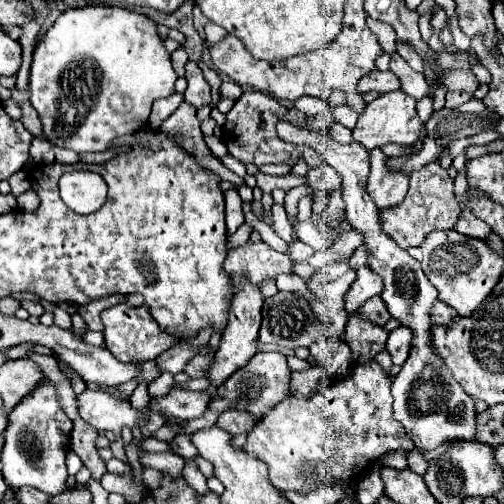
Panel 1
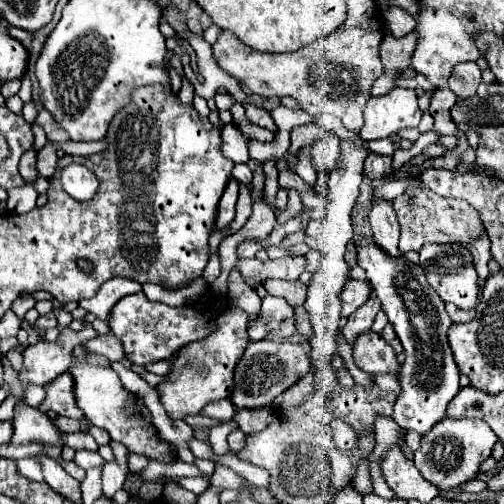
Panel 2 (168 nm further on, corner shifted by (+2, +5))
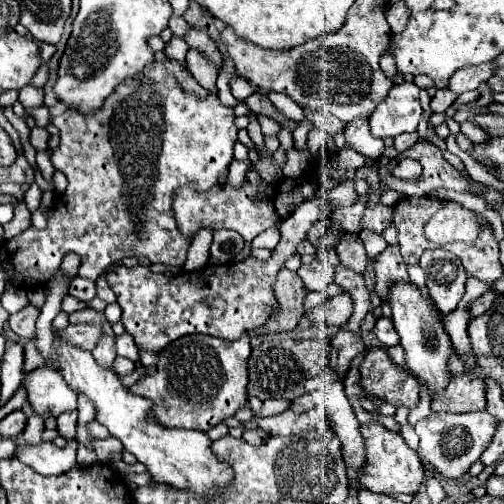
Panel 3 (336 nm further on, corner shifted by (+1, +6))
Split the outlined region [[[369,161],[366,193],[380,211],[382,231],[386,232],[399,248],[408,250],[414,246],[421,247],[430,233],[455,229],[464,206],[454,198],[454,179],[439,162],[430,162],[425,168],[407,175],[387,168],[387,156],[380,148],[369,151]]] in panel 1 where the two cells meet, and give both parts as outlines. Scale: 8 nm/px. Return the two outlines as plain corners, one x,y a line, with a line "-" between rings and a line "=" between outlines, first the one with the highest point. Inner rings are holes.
380,148
369,151
370,172
366,193
378,211
394,208
404,201
409,188
409,175
387,168
387,156
=
430,162
425,168
409,175
409,188
404,201
379,213
382,231
402,250
421,247
423,241
434,231
455,229
462,215
464,206
454,198
454,179
438,163

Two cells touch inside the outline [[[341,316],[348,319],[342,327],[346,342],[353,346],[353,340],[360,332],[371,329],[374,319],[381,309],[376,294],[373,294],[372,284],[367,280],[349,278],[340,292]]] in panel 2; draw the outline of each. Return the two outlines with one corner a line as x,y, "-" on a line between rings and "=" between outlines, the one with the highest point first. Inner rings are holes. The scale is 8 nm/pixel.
349,278
340,292
341,316
348,317
359,309
373,294
372,284
367,280
=
371,294
370,298
359,309
347,317
348,321
345,327
342,327
346,342
353,346
353,340
356,339
360,332
365,332
371,329
374,319
381,309
381,304
376,294

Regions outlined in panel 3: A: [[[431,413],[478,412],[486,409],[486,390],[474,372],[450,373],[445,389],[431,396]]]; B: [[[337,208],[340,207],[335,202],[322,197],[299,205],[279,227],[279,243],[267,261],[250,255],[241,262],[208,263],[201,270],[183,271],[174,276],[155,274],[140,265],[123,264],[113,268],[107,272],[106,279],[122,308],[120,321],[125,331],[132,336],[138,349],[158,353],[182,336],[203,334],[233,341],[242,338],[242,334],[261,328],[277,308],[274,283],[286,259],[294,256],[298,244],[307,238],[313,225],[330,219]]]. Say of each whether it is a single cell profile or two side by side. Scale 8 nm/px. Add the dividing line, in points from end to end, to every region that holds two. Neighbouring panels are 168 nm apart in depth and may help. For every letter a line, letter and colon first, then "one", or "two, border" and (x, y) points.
A: one
B: one

